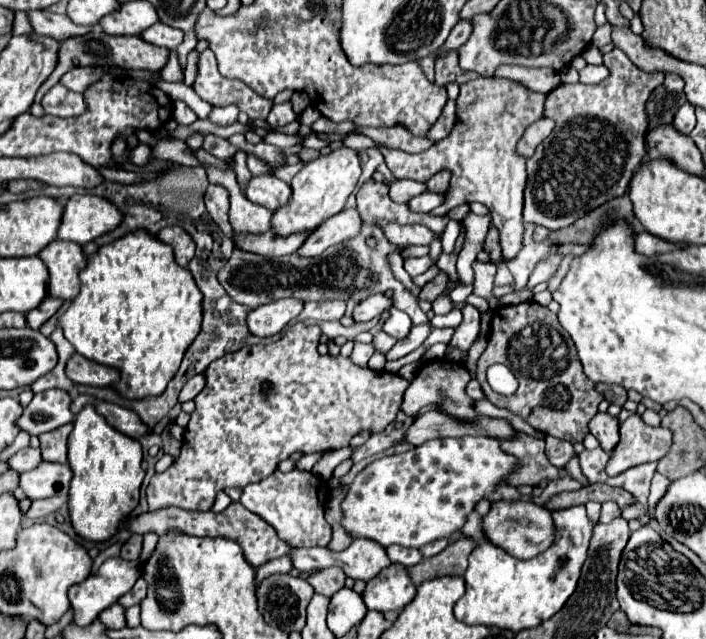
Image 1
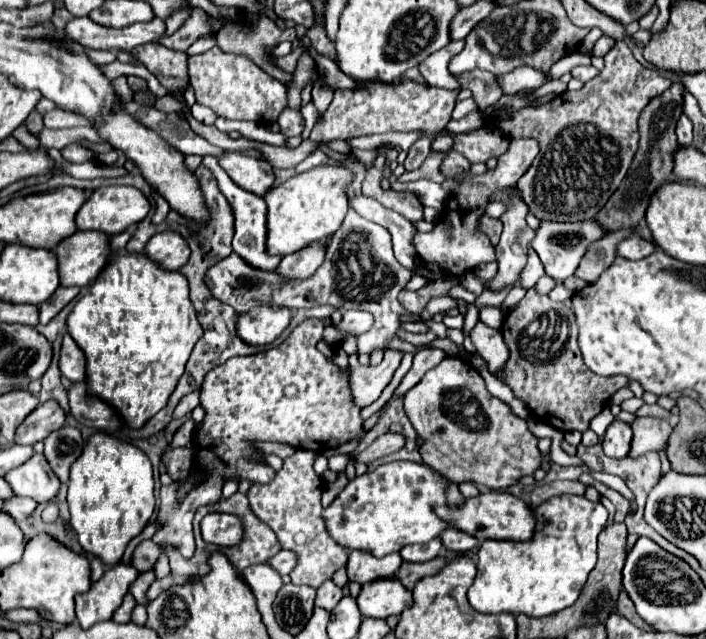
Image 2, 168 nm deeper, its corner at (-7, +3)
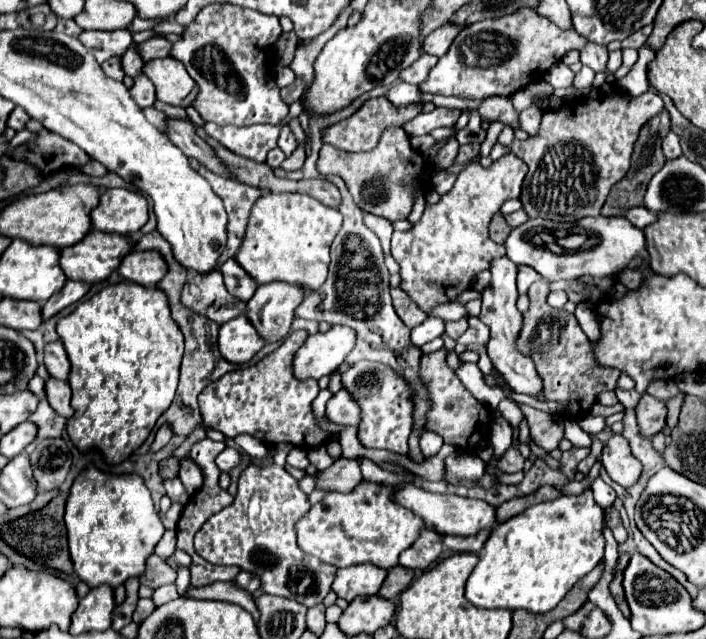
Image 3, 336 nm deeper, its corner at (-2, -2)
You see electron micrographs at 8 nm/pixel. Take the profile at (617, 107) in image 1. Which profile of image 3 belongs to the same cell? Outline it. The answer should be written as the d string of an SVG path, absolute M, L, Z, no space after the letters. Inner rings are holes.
M611 84L611 92L603 92L593 88L587 96L579 96L575 100L565 102L555 110L543 112L541 126L537 136L529 136L525 140L513 140L509 146L515 156L523 158L529 166L529 172L523 180L521 204L529 218L547 218L553 222L571 222L581 220L585 216L599 216L601 206L607 200L607 194L615 182L619 182L629 170L629 160L633 152L633 144L637 140L639 128L655 114L663 110L663 100L657 92L647 90L641 96L631 96Z

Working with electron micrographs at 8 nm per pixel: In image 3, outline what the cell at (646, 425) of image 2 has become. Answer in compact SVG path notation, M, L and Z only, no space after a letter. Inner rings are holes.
M643 396L641 402L635 408L637 412L637 426L639 426L639 434L643 438L653 438L655 434L659 434L665 428L665 418L667 418L667 408L663 400L651 398L651 396Z

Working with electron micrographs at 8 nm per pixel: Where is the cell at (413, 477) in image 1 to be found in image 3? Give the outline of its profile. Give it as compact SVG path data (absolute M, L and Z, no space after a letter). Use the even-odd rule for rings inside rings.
M369 480L359 482L349 494L327 494L319 504L311 506L303 520L299 520L299 548L311 556L335 564L337 568L347 568L363 562L371 562L387 570L397 566L399 554L411 548L415 536L421 534L423 518L415 516L407 508L401 508L393 496L393 488Z

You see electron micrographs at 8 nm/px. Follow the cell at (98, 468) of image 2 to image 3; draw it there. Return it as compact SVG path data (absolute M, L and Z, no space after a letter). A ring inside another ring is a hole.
M89 464L73 480L65 504L65 526L73 568L91 588L109 584L117 588L131 576L141 576L147 556L165 528L153 506L151 492L139 474L107 474Z

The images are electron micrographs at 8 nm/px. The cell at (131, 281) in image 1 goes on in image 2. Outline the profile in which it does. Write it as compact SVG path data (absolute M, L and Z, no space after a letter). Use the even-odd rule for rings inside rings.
M116 253L116 255L112 257L112 261L104 267L104 271L98 275L98 279L90 285L90 289L86 291L86 295L82 295L82 297L76 301L74 309L72 309L70 315L68 315L66 325L68 325L70 337L76 341L76 345L78 345L78 347L84 351L84 355L86 355L86 385L88 385L88 391L86 391L86 393L88 393L88 397L98 397L98 399L102 399L104 403L108 403L108 405L116 411L116 415L122 419L122 425L124 425L124 427L130 427L130 429L140 429L140 427L144 427L150 417L154 417L160 409L166 407L168 397L172 395L172 391L174 391L176 385L178 385L178 379L180 379L182 373L184 373L186 361L188 361L188 357L190 357L190 353L192 353L196 341L198 341L200 335L202 335L202 327L200 327L200 323L198 323L198 319L196 319L196 313L194 313L194 307L192 307L192 303L190 303L190 299L188 299L188 281L184 279L184 275L180 275L178 271L164 271L164 269L160 269L160 267L158 267L154 261L150 261L144 253L140 253L140 255L138 255L138 253Z

